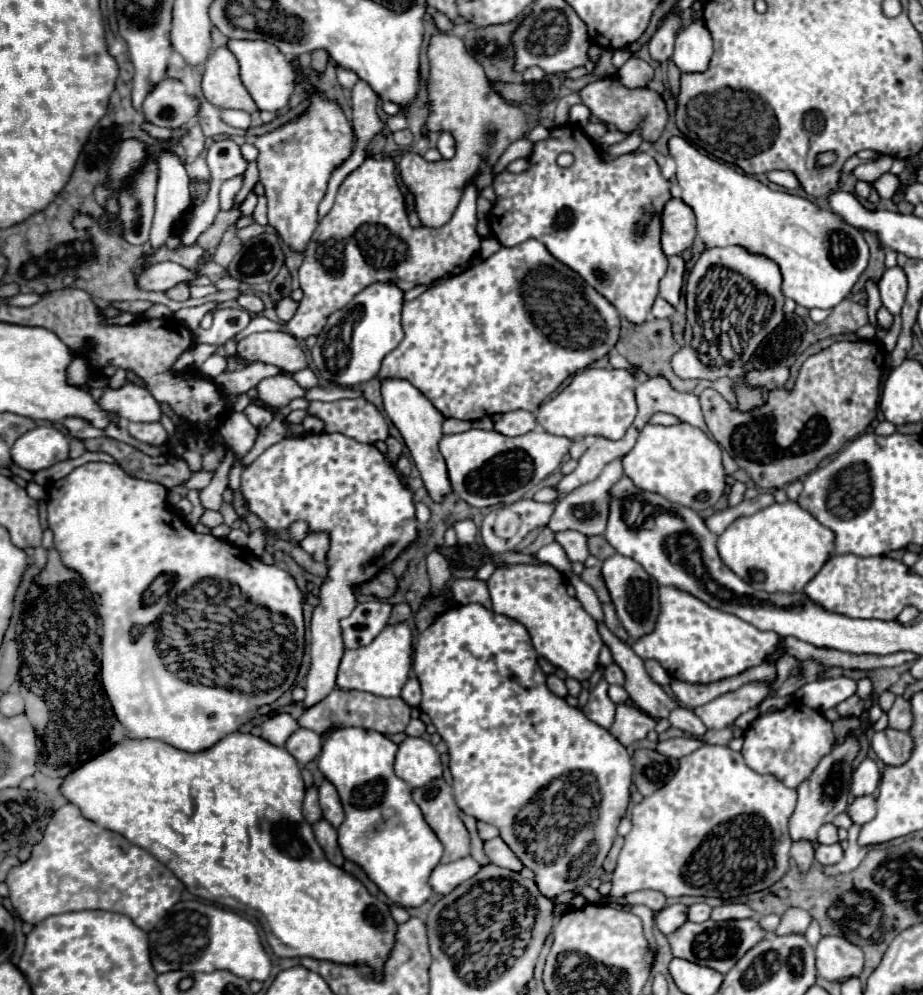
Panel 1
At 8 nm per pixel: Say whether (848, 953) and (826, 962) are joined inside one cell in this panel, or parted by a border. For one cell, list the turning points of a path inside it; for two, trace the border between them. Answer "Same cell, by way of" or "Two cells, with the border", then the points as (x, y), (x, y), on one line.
Same cell, by way of (838, 960)

